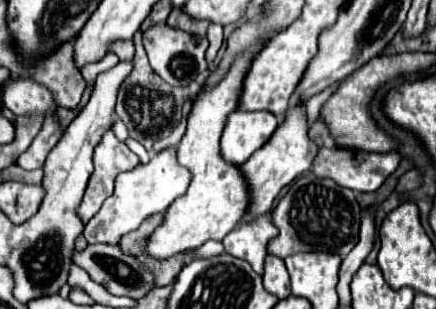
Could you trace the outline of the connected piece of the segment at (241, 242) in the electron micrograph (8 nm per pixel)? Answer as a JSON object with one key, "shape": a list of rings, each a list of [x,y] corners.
{"shape":[[[271,215],[257,217],[249,223],[239,223],[225,239],[225,251],[233,257],[247,261],[255,273],[263,273],[263,261],[267,257],[267,243],[277,235]]]}

